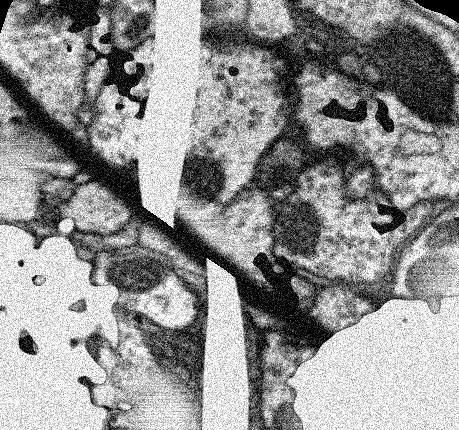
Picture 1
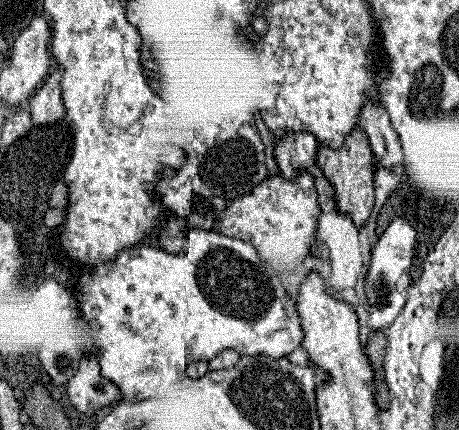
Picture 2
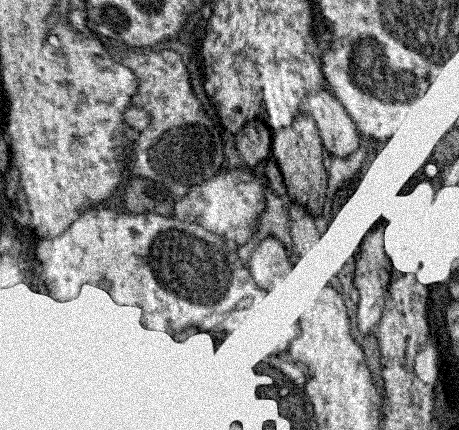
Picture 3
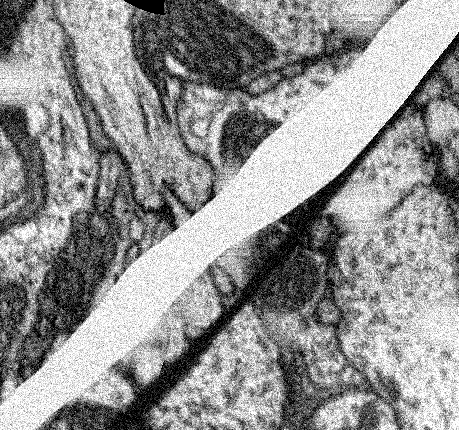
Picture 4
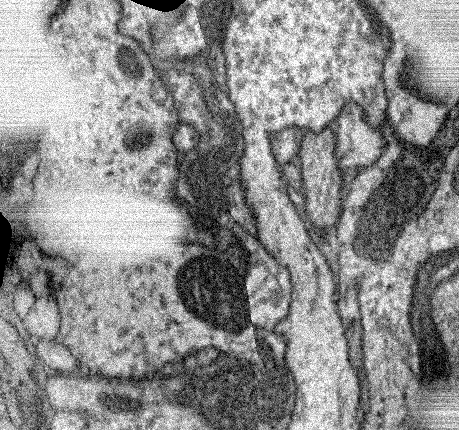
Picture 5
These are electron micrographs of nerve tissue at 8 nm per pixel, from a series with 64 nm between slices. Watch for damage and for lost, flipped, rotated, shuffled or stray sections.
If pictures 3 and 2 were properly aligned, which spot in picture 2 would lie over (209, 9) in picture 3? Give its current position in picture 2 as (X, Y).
(258, 21)

